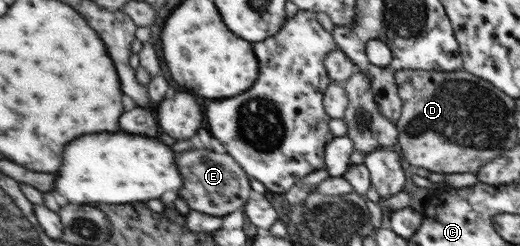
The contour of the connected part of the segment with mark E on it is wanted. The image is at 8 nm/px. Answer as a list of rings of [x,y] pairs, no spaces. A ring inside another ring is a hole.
[[[188,149],[177,156],[177,173],[180,175],[181,187],[176,196],[189,207],[189,211],[203,212],[211,216],[225,216],[233,210],[243,208],[248,202],[250,178],[245,175],[240,165],[227,153],[207,149]]]

